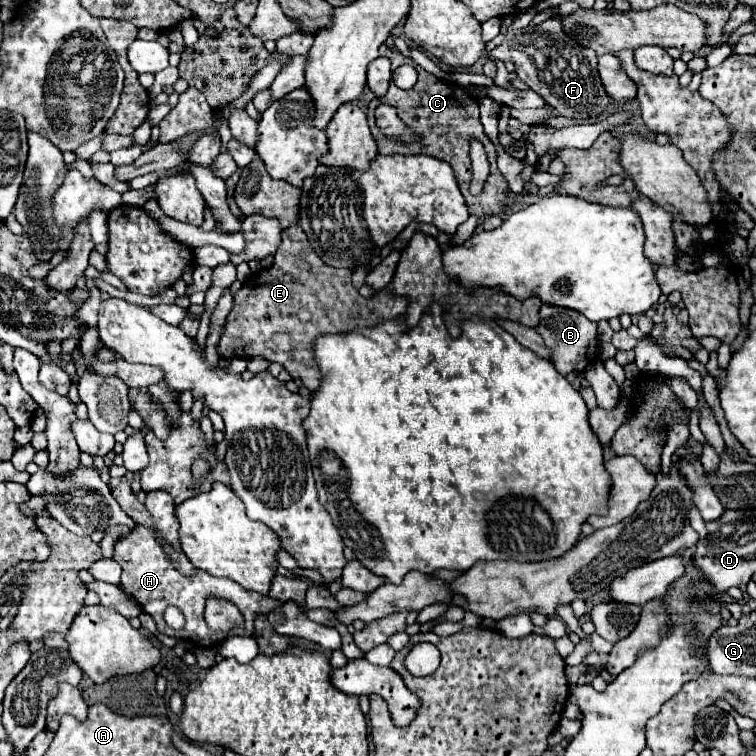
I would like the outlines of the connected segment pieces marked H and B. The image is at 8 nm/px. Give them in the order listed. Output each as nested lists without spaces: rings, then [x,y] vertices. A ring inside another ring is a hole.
[[[150,492],[146,496],[146,510],[150,512],[154,524],[152,528],[146,526],[136,526],[130,536],[120,538],[116,542],[114,548],[114,560],[122,566],[122,580],[120,580],[120,588],[132,596],[146,614],[150,614],[158,626],[160,632],[164,632],[166,636],[174,636],[174,638],[188,638],[190,642],[204,646],[204,648],[214,648],[220,644],[222,634],[212,632],[206,622],[204,622],[204,604],[210,596],[214,598],[226,598],[230,602],[234,602],[238,606],[238,610],[242,612],[244,620],[246,620],[246,630],[242,630],[244,634],[252,636],[254,632],[254,620],[260,614],[270,614],[274,608],[278,608],[282,602],[274,600],[270,596],[264,594],[256,594],[256,592],[248,592],[244,590],[240,584],[228,580],[228,578],[214,578],[204,570],[196,570],[192,576],[184,576],[180,574],[174,566],[170,556],[164,552],[164,542],[170,544],[176,552],[180,552],[180,542],[178,542],[178,520],[174,514],[174,502],[172,496],[168,492]],[[166,606],[176,606],[182,610],[182,614],[186,616],[186,626],[182,630],[172,630],[164,624],[164,610]]]
[[[542,304],[540,324],[536,326],[536,332],[544,338],[544,344],[550,348],[552,364],[556,372],[564,376],[570,372],[584,372],[584,368],[592,364],[592,360],[598,360],[598,324],[590,322],[586,316],[582,316],[576,310]]]

